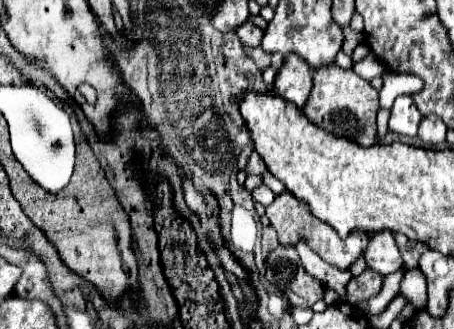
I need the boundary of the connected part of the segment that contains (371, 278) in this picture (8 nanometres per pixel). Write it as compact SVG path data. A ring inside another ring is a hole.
M366 269L362 275L352 277L352 281L348 283L348 303L360 305L368 301L382 289L382 281L384 277L372 269Z

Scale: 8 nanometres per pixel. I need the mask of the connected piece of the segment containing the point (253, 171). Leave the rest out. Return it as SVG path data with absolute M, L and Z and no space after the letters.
M256 151L250 153L250 159L248 159L244 171L246 171L248 175L264 175L264 173L266 173L266 165L264 165L262 157L260 157Z

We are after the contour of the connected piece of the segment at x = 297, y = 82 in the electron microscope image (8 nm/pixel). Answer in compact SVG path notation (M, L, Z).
M286 57L276 75L274 89L282 99L292 101L296 107L304 107L312 89L310 65L302 57Z

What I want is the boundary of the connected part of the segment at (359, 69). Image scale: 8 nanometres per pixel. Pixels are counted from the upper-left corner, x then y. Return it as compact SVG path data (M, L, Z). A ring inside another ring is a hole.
M368 53L362 61L354 63L354 71L356 71L356 73L360 73L360 77L364 77L364 79L368 79L368 81L370 81L372 77L382 75L384 65L382 65L382 61L380 61L374 53Z

